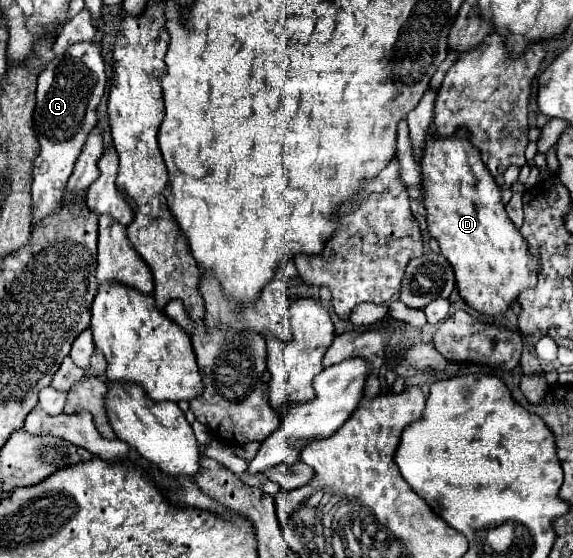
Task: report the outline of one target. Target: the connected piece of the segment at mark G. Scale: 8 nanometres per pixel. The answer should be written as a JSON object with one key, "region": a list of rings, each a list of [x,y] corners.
{"region":[[[84,41],[68,47],[38,75],[34,131],[40,153],[32,167],[32,225],[40,223],[62,207],[66,183],[72,175],[74,163],[82,153],[86,135],[98,121],[96,107],[104,95],[104,89],[106,75],[100,41]]]}

